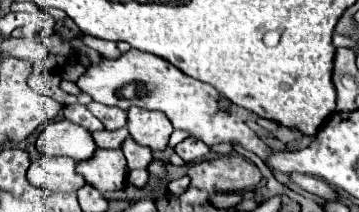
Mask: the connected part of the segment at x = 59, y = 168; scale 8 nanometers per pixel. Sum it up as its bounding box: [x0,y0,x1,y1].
[28,156,84,192]

